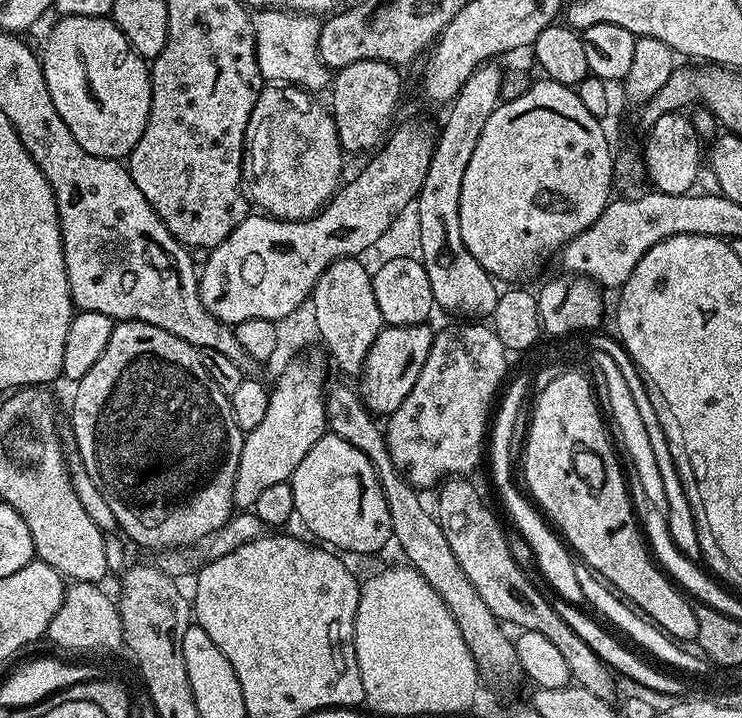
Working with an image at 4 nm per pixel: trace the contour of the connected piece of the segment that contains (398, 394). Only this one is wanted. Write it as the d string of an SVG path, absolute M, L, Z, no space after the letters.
M427 323L415 324L414 326L384 326L378 334L374 344L370 346L369 353L366 354L363 371L359 373L358 391L360 399L368 407L368 411L380 418L391 416L402 402L406 402L406 394L414 390L414 382L418 382L418 374L422 374L422 366L426 366L426 358L430 354L433 329L428 329Z

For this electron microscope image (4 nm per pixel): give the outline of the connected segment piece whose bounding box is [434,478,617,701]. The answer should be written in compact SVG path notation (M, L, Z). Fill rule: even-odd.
M468 478L443 481L438 488L440 497L436 500L436 508L434 504L435 515L446 534L446 542L450 542L450 550L454 550L454 558L458 558L458 566L462 566L466 578L474 582L474 590L482 594L482 602L490 606L497 620L509 625L517 624L517 629L550 638L550 642L554 642L554 647L562 653L562 658L566 658L571 679L590 690L595 697L611 701L617 683L612 669L600 661L598 654L594 654L594 650L590 650L590 646L586 646L586 642L582 642L582 638L578 638L578 634L574 634L574 630L570 630L570 626L566 626L566 622L554 614L550 602L538 594L528 575L510 554L506 528L496 521L495 514L484 505L479 490L470 481Z

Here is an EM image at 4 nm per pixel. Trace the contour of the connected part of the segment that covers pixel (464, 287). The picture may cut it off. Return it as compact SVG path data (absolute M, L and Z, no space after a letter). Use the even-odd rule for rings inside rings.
M484 64L477 67L476 72L467 79L456 99L449 105L450 112L442 132L438 134L426 181L417 196L420 204L423 254L421 263L430 278L435 305L462 320L484 320L491 317L500 293L495 279L466 250L458 221L458 201L466 165L474 154L482 128L486 126L486 119L490 118L502 96L504 74L494 65Z

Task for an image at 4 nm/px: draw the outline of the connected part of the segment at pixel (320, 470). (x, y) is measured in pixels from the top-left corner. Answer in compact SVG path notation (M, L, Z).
M326 434L314 442L310 454L298 462L298 470L294 470L290 483L295 515L298 520L300 516L317 541L341 553L376 552L390 544L390 510L380 480L370 458L366 458L358 446L346 442L346 438Z

